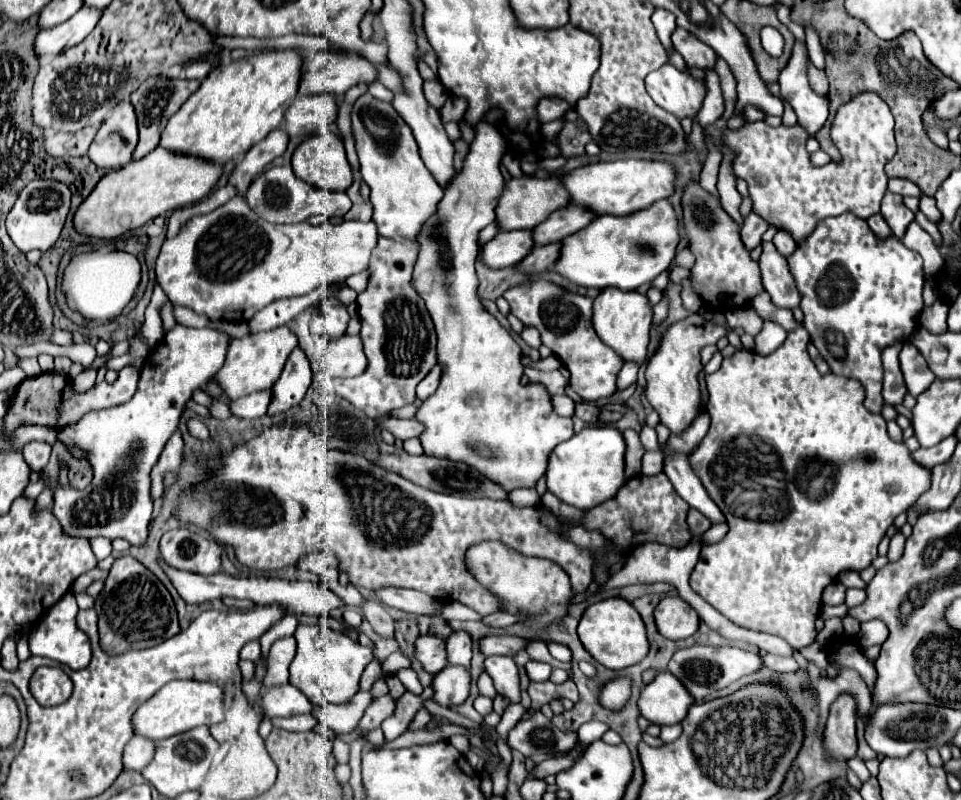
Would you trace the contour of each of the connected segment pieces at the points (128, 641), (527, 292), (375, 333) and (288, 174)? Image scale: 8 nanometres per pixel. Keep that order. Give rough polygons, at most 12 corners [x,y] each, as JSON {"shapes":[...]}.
{"shapes":[[[130,555],[96,597],[108,655],[180,631],[172,595]],[[544,279],[504,299],[570,371],[584,401],[616,393],[624,359],[592,299]],[[378,239],[356,301],[368,367],[334,379],[372,419],[436,365],[410,283],[418,245]],[[272,167],[246,201],[270,223],[342,217],[346,193],[328,193]]]}

